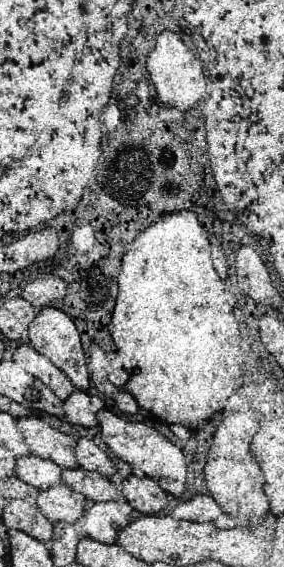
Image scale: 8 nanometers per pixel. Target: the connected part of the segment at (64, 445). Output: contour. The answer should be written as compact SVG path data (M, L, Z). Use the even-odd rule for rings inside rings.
M25 417L17 421L21 433L27 439L27 445L33 455L41 459L51 459L63 469L77 469L77 439L49 427L39 417Z

